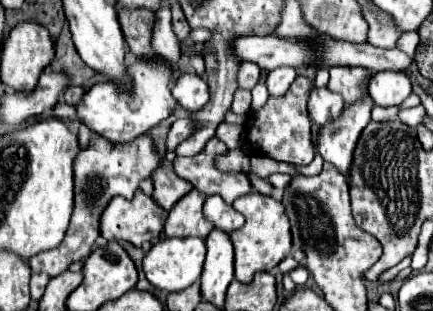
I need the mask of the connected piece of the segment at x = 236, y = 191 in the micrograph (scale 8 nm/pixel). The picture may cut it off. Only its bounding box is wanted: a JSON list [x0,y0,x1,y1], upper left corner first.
[174,137,252,203]

